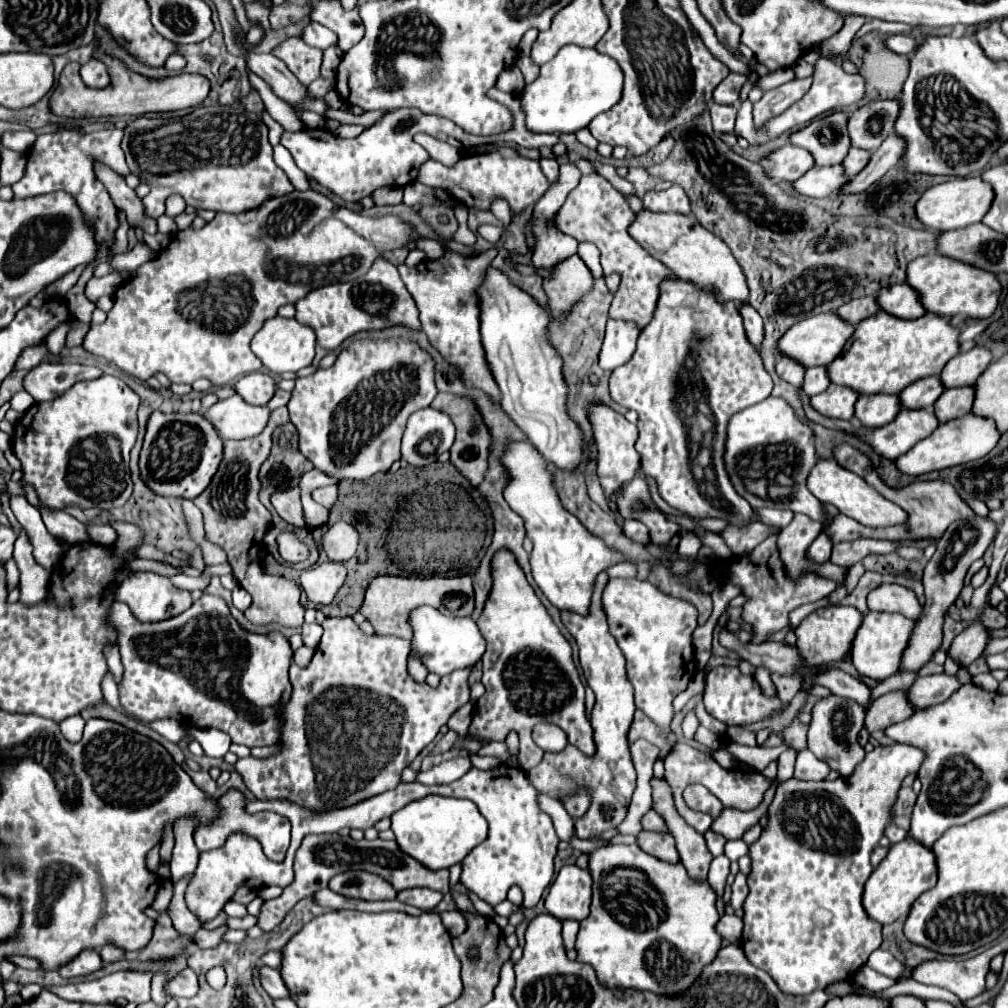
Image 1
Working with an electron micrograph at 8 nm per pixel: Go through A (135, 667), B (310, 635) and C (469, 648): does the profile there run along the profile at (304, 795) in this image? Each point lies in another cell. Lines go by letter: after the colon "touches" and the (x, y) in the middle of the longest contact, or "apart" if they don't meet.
A: touches (282, 709)
B: touches (320, 637)
C: touches (456, 670)

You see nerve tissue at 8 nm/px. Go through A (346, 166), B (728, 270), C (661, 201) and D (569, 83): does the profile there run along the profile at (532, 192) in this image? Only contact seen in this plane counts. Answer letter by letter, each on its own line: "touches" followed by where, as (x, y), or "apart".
A: touches (420, 167)
B: apart
C: apart
D: apart

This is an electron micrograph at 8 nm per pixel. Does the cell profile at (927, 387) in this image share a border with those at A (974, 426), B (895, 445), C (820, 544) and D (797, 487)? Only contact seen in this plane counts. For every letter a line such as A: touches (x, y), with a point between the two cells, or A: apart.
A: apart
B: touches (916, 409)
C: apart
D: apart

